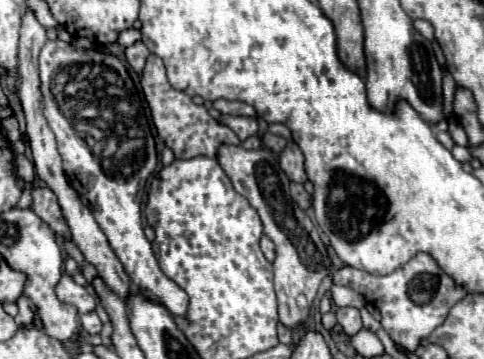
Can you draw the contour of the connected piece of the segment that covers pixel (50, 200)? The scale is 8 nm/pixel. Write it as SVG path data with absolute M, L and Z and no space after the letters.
M36 187L32 191L34 203L32 203L32 211L50 225L50 229L54 229L54 233L62 239L62 241L72 241L70 237L70 227L66 225L66 219L62 217L62 209L58 205L56 195L48 189L48 187Z

